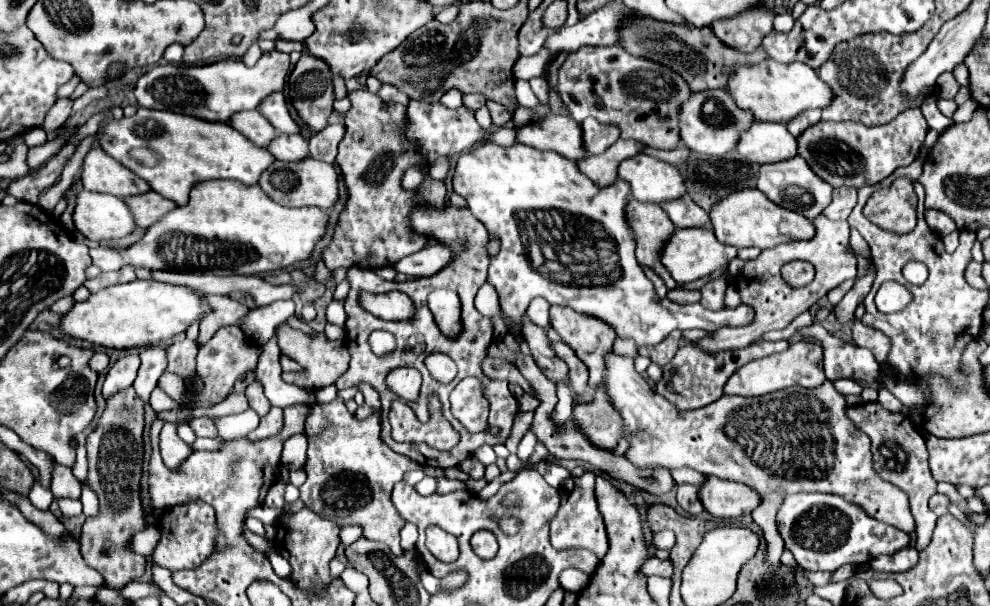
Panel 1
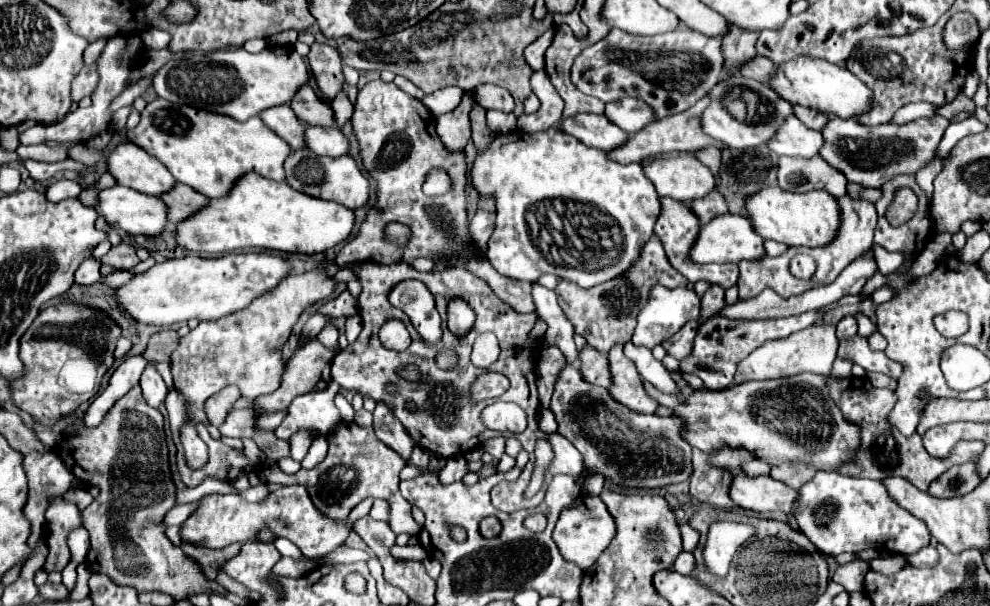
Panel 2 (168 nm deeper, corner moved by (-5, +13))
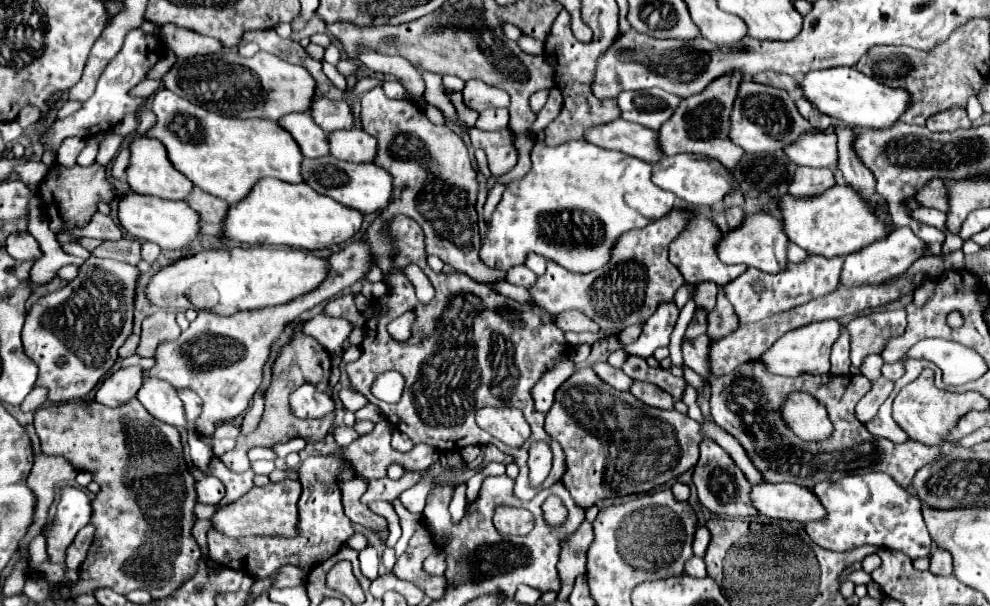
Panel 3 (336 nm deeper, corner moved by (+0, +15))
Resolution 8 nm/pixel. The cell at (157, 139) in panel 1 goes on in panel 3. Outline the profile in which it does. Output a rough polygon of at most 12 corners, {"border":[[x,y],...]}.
{"border":[[154,93],[158,139],[228,203],[262,177],[300,181],[302,153],[266,118],[236,121]]}

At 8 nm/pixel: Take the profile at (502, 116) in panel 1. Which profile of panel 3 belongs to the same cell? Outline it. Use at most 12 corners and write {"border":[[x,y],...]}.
{"border":[[468,81],[464,103],[478,113],[508,107],[508,93],[482,81]]}

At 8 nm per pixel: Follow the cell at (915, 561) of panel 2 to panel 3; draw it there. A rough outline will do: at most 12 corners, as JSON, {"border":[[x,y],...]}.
{"border":[[942,549],[930,553],[930,571],[934,575],[950,575],[950,553]]}

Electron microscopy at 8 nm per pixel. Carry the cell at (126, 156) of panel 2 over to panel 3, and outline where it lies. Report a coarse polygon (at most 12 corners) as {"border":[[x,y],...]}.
{"border":[[156,139],[130,143],[132,191],[184,199],[194,187]]}

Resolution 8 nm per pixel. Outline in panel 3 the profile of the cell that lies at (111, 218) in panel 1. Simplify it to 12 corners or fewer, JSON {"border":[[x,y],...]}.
{"border":[[122,193],[118,221],[162,249],[188,247],[198,213],[184,201]]}

